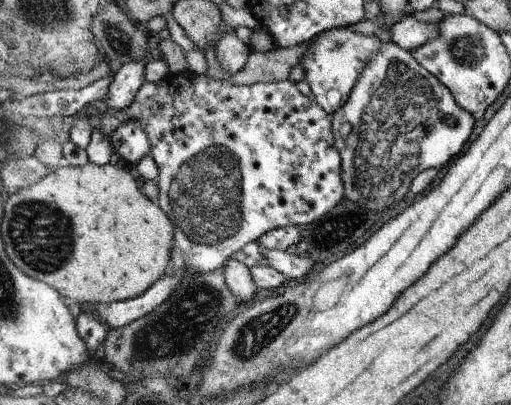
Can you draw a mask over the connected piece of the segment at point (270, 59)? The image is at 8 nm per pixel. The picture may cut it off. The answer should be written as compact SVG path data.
M303 43L293 48L276 47L264 53L252 51L243 70L228 80L235 86L286 81L291 68L301 63L308 47L309 43Z

